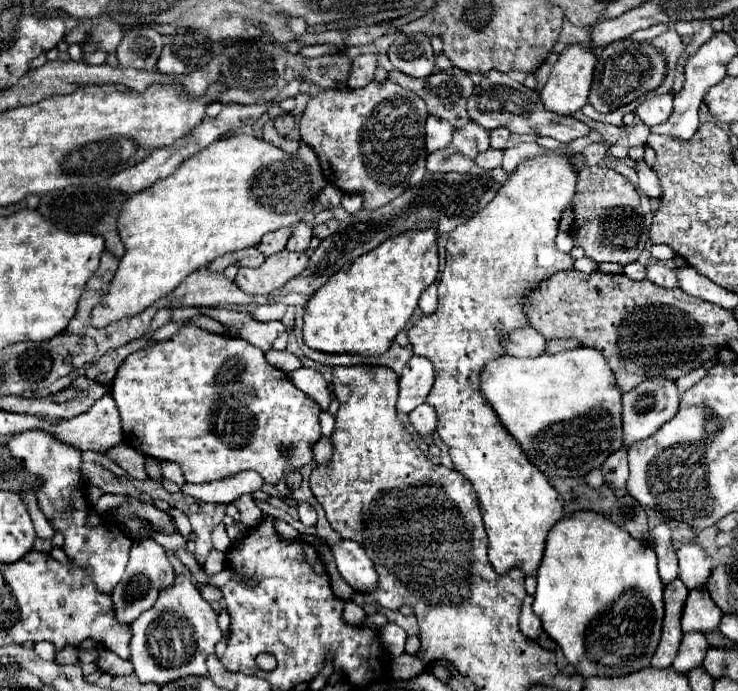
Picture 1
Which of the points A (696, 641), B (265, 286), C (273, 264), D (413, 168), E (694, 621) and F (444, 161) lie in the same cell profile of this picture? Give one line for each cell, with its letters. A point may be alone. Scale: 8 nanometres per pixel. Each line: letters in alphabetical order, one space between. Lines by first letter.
A
B C
D
E
F

